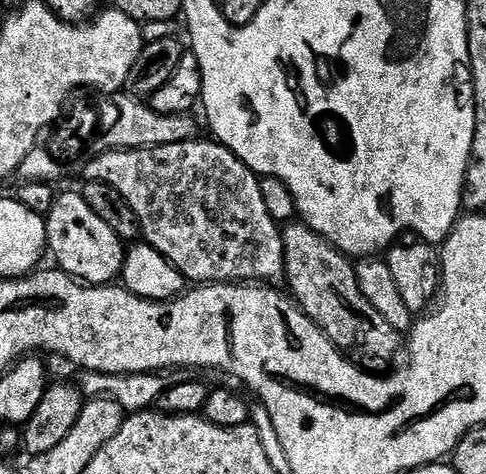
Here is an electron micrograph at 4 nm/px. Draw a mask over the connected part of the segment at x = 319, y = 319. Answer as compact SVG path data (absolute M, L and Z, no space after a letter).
M300 220L288 223L281 231L281 239L285 253L284 281L289 282L287 290L293 301L354 366L370 372L388 371L394 365L397 349L400 346L402 349L403 338L383 316L379 316L379 312L375 312L375 308L371 308L367 296L359 292L354 263L322 234Z

